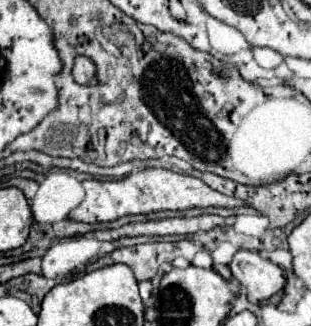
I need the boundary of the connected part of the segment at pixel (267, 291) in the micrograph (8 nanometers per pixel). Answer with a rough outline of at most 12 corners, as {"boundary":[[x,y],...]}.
{"boundary":[[239,249],[229,267],[251,303],[283,291],[283,269]]}

